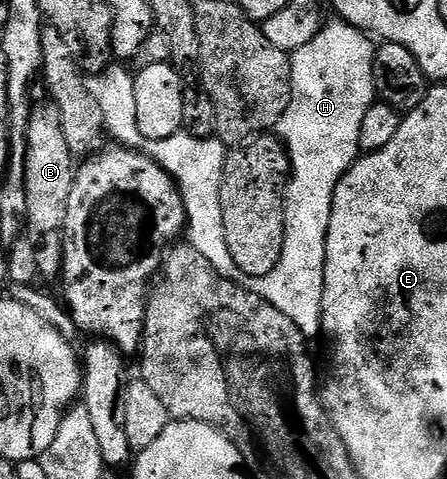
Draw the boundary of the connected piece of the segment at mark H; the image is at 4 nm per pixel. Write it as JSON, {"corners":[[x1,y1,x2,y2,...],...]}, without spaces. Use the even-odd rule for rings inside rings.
{"corners":[[334,20,335,22,328,21,324,25,322,32,309,44,305,44,305,48,301,48,298,52,291,54,291,103,289,108,285,108,283,117,279,120,277,127,278,137,281,139,284,146,287,147,287,154,291,157,291,176,289,179,289,209,287,210,287,232,285,234,285,244,283,245,283,255,277,264,277,268,273,268,273,272,269,272,269,276,261,276,255,278,243,273,237,266,237,262,233,258,231,250,225,233,224,226,224,210,223,210,223,180,224,168,227,163,227,156,229,153,228,145,216,136,213,138,199,138,195,137,187,131,179,131,173,136,166,137,165,140,153,141,147,138,140,132,137,126,137,96,135,88,134,75,127,72,121,64,112,64,108,66,102,73,88,79,87,87,97,100,98,108,101,110,103,124,107,129,108,135,116,143,127,146,132,150,138,150,139,153,145,153,150,156,154,162,158,163,160,167,167,174,170,174,174,180,179,183,179,190,182,192,183,203,187,210,187,240,188,243,197,248,197,252,208,260,209,264,213,265,214,270,221,276,225,276,231,282,235,282,238,286,245,287,246,290,251,290,257,296,261,296,265,300,269,300,269,304,273,304,273,308,281,308,281,312,285,312,285,316,289,316,289,320,293,320,293,324,297,324,297,328,301,328,301,332,308,340,315,340,315,337,320,337,323,329,323,277,325,276,325,248,327,247,327,237,329,236,329,216,333,212,333,196,335,189,340,180,345,176,345,172,354,164,360,157,361,151,359,148,359,137,361,136,361,124,365,121,365,112,369,112,369,108,375,101,377,101,377,91,375,88,375,52,377,49,376,43,363,31,358,30,357,27,351,26,350,23,342,20]]}

